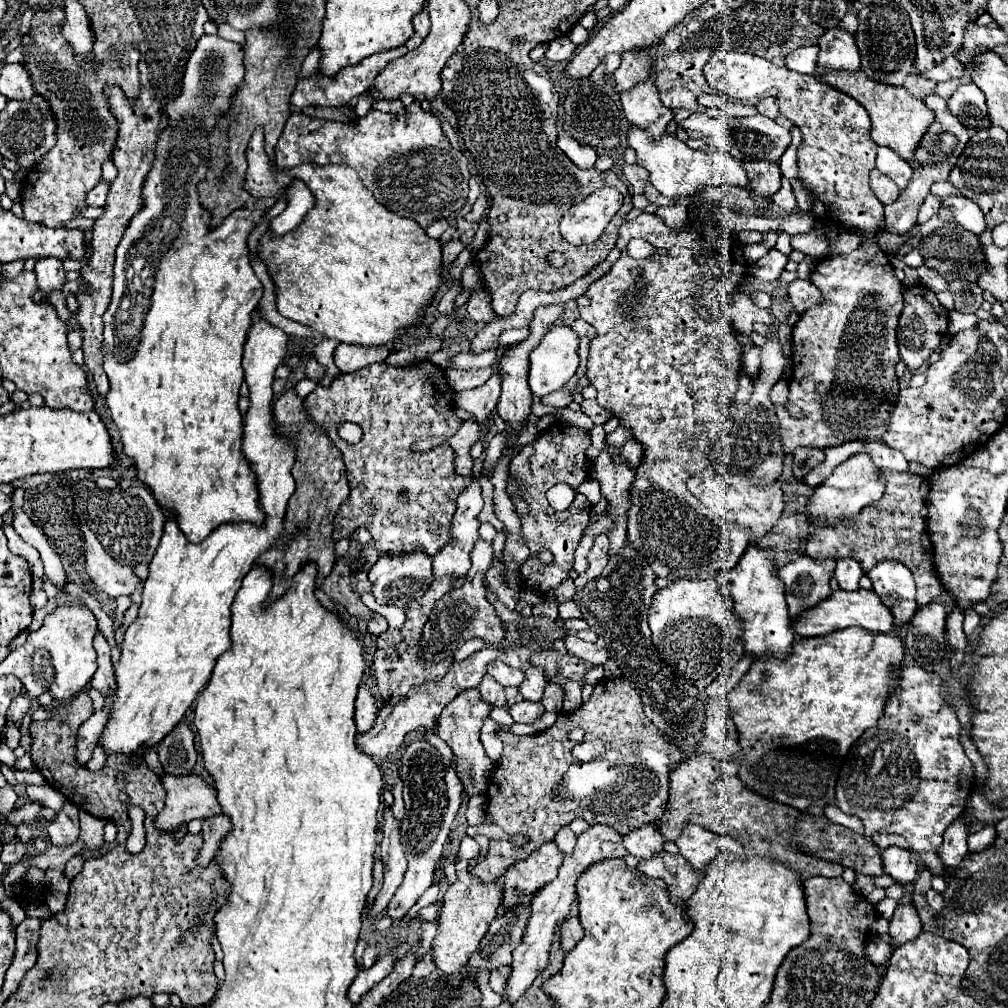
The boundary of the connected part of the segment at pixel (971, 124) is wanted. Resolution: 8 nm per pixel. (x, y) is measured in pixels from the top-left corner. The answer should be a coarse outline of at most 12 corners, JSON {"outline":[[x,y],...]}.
{"outline":[[976,84],[958,86],[948,108],[968,130],[992,126]]}

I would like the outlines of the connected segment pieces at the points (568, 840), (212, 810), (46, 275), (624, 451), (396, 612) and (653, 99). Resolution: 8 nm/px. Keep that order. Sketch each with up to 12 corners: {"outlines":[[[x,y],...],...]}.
{"outlines":[[[568,826],[560,828],[554,842],[564,852],[572,854],[576,834]],[[162,776],[168,792],[156,828],[176,832],[222,812],[200,776]],[[36,260],[40,290],[48,296],[62,288],[62,260]],[[628,440],[620,454],[634,468],[644,458],[644,448],[636,440]],[[370,593],[360,599],[370,610],[382,615],[389,627],[401,629],[406,619],[401,608],[378,604]],[[654,78],[622,92],[630,126],[652,140],[674,112],[660,102]]]}

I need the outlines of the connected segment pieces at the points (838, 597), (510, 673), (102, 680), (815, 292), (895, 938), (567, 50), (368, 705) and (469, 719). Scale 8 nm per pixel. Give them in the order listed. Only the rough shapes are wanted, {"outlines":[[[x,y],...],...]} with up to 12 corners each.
{"outlines":[[[836,590],[792,620],[802,638],[860,626],[888,632],[894,616],[872,590]],[[492,662],[488,674],[502,686],[520,686],[522,670]],[[96,634],[98,670],[92,688],[110,698],[116,688],[110,646]],[[810,280],[788,284],[788,298],[796,310],[824,300],[822,292]],[[898,904],[890,920],[890,946],[914,940],[922,922],[912,904]],[[570,38],[548,42],[548,62],[568,62],[576,46]],[[364,684],[356,696],[356,728],[374,726],[376,698]],[[460,692],[438,718],[464,794],[484,796],[496,768],[480,728],[492,706]]]}

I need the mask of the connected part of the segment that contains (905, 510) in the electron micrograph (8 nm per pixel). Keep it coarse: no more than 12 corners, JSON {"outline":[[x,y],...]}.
{"outline":[[884,472],[886,494],[836,528],[810,528],[814,560],[864,572],[898,560],[918,606],[938,600],[926,480]]}

